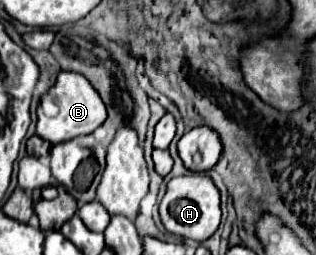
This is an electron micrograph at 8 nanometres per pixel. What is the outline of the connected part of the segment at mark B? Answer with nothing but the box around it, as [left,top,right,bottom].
[36,72,106,144]

